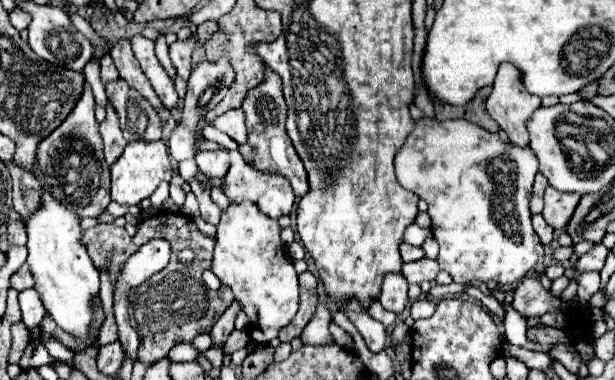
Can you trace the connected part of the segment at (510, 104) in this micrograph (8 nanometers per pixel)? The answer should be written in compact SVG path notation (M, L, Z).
M501 64L493 82L493 92L487 98L487 114L501 126L501 130L505 130L515 146L529 146L525 122L539 106L541 98L525 92L517 68L511 64Z

